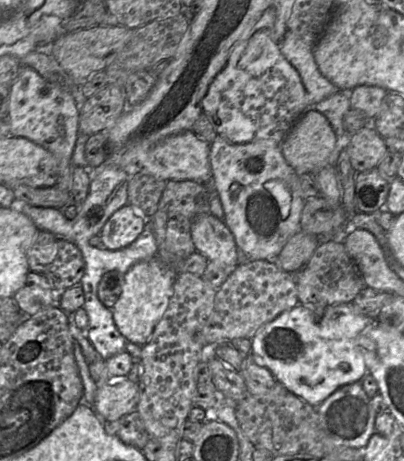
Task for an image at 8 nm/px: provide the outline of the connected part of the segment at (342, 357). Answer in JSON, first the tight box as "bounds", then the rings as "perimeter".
{"bounds":[251,303,377,408],"perimeter":[[[351,303],[313,308],[298,304],[257,331],[252,338],[251,355],[267,367],[278,382],[316,408],[338,388],[361,381],[369,373],[357,345],[358,336],[368,324],[377,324],[377,321],[356,313]]]}

